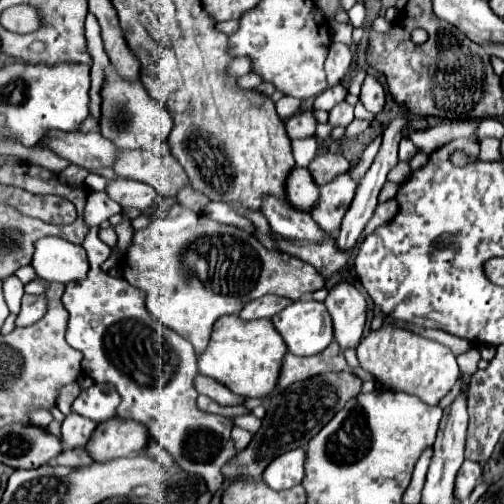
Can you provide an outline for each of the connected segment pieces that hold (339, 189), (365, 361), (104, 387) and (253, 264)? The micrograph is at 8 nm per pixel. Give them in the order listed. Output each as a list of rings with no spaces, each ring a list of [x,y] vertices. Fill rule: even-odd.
[[[348,173],[338,175],[334,181],[320,187],[320,201],[312,209],[310,215],[324,231],[328,231],[332,235],[338,233],[342,217],[346,215],[352,199],[354,199],[356,187],[358,185],[354,183],[354,179]]]
[[[382,325],[376,331],[372,329],[358,345],[358,359],[362,369],[372,373],[388,389],[420,393],[420,399],[428,405],[436,405],[460,377],[456,357],[448,347],[394,325]]]
[[[94,383],[92,387],[80,391],[72,409],[88,419],[94,419],[96,423],[102,423],[116,415],[118,403],[118,391],[114,391],[110,383]]]
[[[178,203],[168,211],[154,211],[150,225],[134,231],[120,269],[132,287],[146,293],[150,315],[188,339],[196,353],[206,349],[216,319],[238,313],[248,301],[268,293],[298,301],[324,287],[324,277],[312,265],[268,251],[252,233],[192,213]]]

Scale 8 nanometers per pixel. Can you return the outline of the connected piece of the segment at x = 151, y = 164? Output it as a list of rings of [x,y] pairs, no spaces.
[[[122,149],[122,159],[114,163],[114,171],[120,177],[138,179],[154,187],[158,193],[156,201],[177,196],[179,190],[190,183],[180,163],[172,155],[158,157],[150,151]]]

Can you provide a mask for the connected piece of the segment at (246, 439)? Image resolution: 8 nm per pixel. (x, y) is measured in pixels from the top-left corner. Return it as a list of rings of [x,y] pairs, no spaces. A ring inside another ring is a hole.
[[[234,427],[234,429],[232,429],[232,443],[234,443],[236,451],[246,449],[248,443],[250,443],[250,439],[252,439],[252,435],[250,435],[248,431],[244,431],[244,429],[240,429],[240,427]]]

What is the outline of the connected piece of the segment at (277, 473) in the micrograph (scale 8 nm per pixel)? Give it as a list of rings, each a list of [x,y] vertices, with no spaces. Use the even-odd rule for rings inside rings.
[[[302,449],[280,455],[262,473],[262,481],[266,481],[268,487],[274,491],[282,491],[282,489],[300,485],[302,479],[304,479],[304,451]]]

